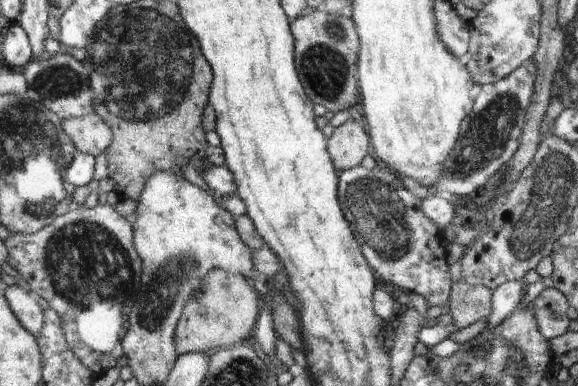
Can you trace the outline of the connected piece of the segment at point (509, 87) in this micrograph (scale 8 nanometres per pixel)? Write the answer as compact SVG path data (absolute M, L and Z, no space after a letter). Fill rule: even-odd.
M524 65L515 68L503 79L482 85L477 93L475 108L462 123L459 141L443 162L443 173L433 185L425 185L413 178L404 178L403 185L420 200L424 200L440 190L448 190L462 200L474 190L482 188L494 172L498 172L510 158L515 156L522 143L523 125L526 123L527 109L534 99L535 84L532 76L524 70Z

